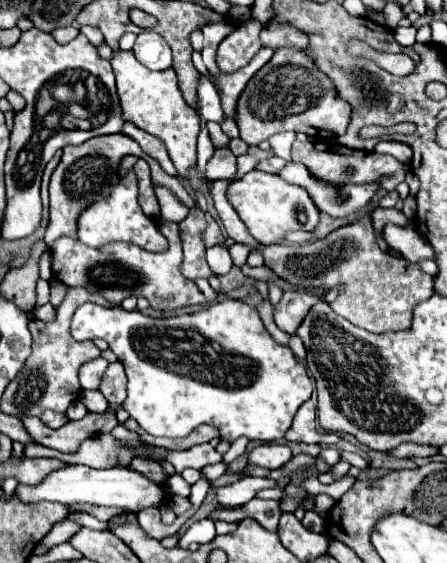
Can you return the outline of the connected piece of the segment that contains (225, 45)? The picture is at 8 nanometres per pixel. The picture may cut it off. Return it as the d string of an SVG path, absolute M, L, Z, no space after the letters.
M251 18L219 44L217 64L223 72L243 68L257 54L257 50L261 48L261 40L259 40L261 28L263 24Z

